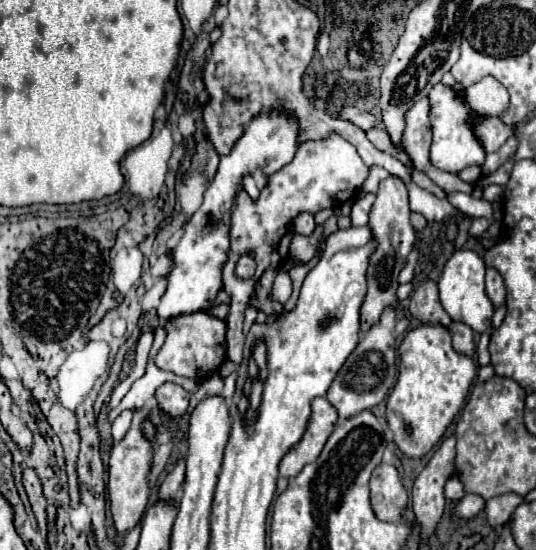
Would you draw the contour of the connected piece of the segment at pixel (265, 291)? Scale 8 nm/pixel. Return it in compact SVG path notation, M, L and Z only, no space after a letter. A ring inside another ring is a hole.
M269 267L257 281L255 289L253 289L253 295L249 299L249 307L257 307L265 313L271 313L271 315L283 315L285 309L281 303L277 303L275 299L271 299L271 287L273 287L273 279L277 277L277 269Z

